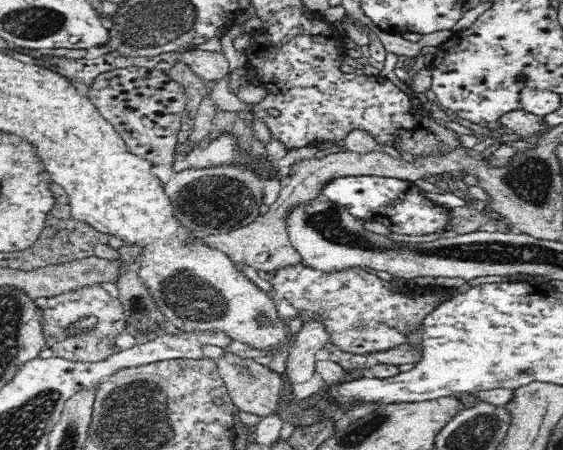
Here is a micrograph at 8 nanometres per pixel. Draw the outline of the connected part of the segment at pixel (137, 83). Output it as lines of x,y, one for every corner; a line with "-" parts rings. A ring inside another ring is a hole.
140,67
106,71
94,78
87,97
100,116
114,126
129,152
156,166
174,164
174,153
179,145
177,134
186,115
187,94
170,75

